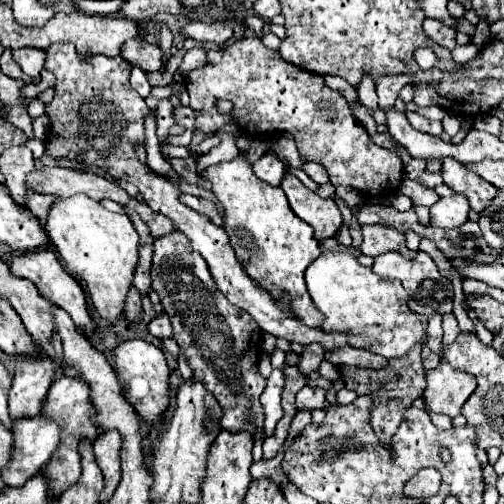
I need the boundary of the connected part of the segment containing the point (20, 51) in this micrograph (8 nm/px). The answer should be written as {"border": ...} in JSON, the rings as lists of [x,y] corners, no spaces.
{"border":[[[17,48],[17,50],[13,50],[13,60],[21,66],[21,70],[25,74],[35,78],[41,74],[41,70],[45,66],[45,52],[35,50],[35,48]]]}

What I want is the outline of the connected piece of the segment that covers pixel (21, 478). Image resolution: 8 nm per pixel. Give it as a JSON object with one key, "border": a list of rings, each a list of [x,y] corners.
{"border":[[[39,414],[39,416],[33,416],[33,418],[17,418],[13,422],[11,432],[13,432],[15,450],[13,450],[13,456],[11,456],[11,466],[7,466],[7,470],[3,470],[1,478],[9,486],[21,486],[31,476],[39,474],[43,470],[43,466],[51,460],[51,456],[55,454],[55,448],[59,446],[61,428],[53,418],[47,418],[45,414]]]}

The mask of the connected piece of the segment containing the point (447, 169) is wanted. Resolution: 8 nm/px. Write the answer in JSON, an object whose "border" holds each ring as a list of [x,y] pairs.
{"border":[[[445,156],[441,162],[443,162],[441,176],[443,176],[445,184],[455,192],[465,194],[469,198],[473,210],[481,212],[483,206],[487,206],[487,202],[491,202],[491,198],[495,198],[497,188],[493,184],[489,184],[487,180],[479,178],[479,174],[469,170],[463,162],[457,162],[455,158],[449,158],[449,156]]]}

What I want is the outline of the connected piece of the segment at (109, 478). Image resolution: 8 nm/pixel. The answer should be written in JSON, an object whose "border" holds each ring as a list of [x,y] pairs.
{"border":[[[109,430],[93,442],[97,464],[105,476],[105,488],[101,500],[109,500],[121,480],[121,458],[119,458],[121,444],[123,444],[123,436],[117,430]]]}

